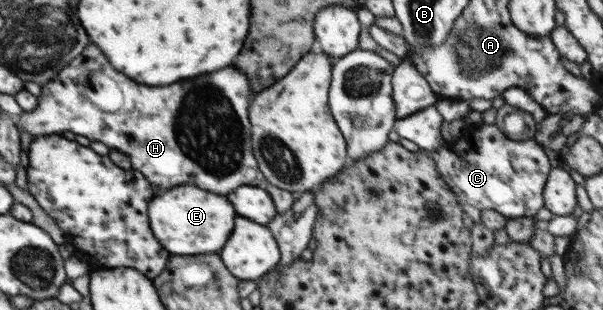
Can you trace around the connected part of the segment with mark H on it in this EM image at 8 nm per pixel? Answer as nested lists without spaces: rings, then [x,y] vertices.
[[[88,44],[56,77],[41,86],[36,109],[22,112],[17,117],[17,128],[28,131],[33,138],[72,131],[75,135],[84,135],[90,141],[100,141],[110,150],[126,155],[132,167],[159,188],[170,189],[178,183],[196,185],[200,189],[222,195],[228,195],[244,184],[264,188],[266,183],[262,181],[265,179],[256,165],[256,155],[252,155],[250,137],[249,105],[255,94],[249,86],[249,78],[246,79],[247,75],[242,73],[226,67],[222,71],[186,79],[168,87],[148,87],[128,79],[121,71],[114,69],[96,45]]]

